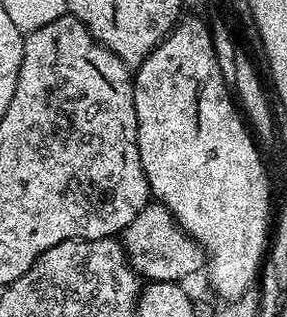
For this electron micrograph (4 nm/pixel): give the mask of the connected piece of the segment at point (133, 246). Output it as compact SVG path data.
M150 202L146 204L143 210L139 210L139 214L135 218L135 222L131 222L126 226L123 233L123 247L126 256L129 257L129 264L137 272L137 275L146 281L152 282L162 280L163 282L185 282L188 276L193 276L197 271L204 269L207 264L207 257L204 248L200 244L195 243L189 235L182 230L177 219L174 218L160 202Z

